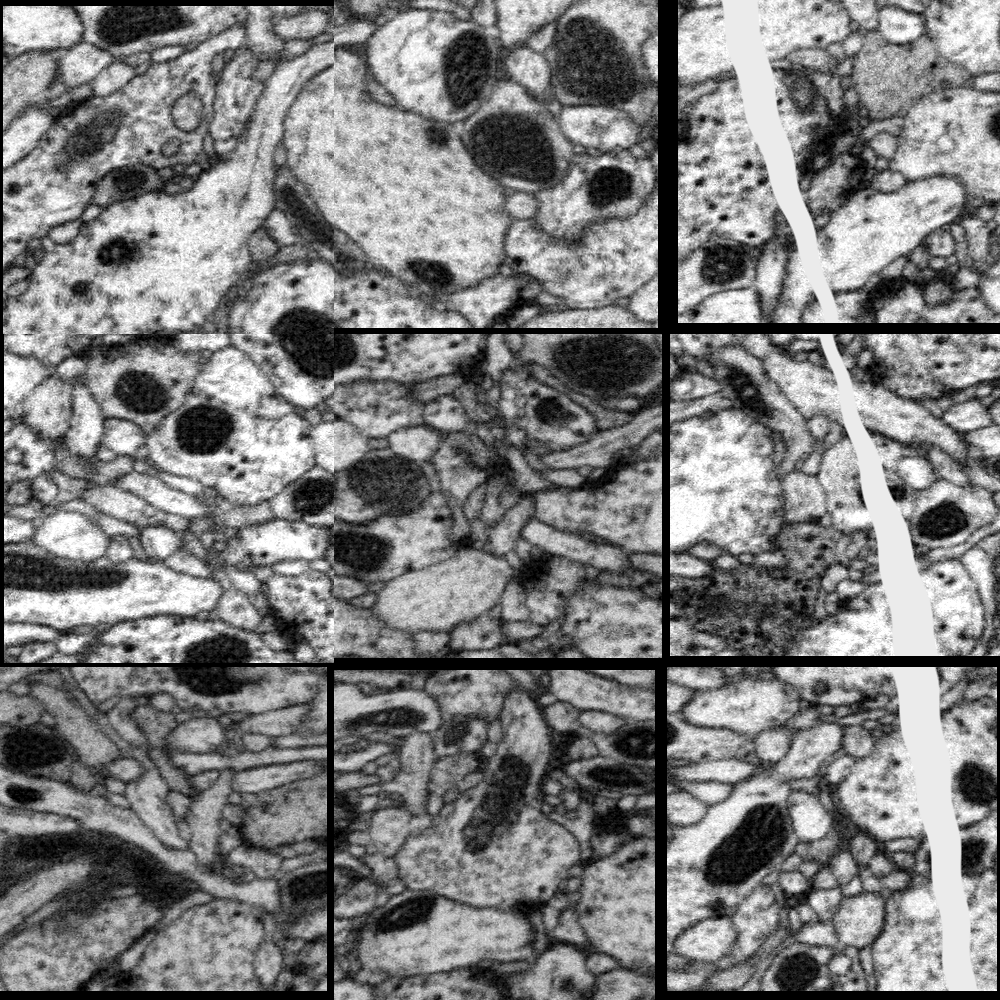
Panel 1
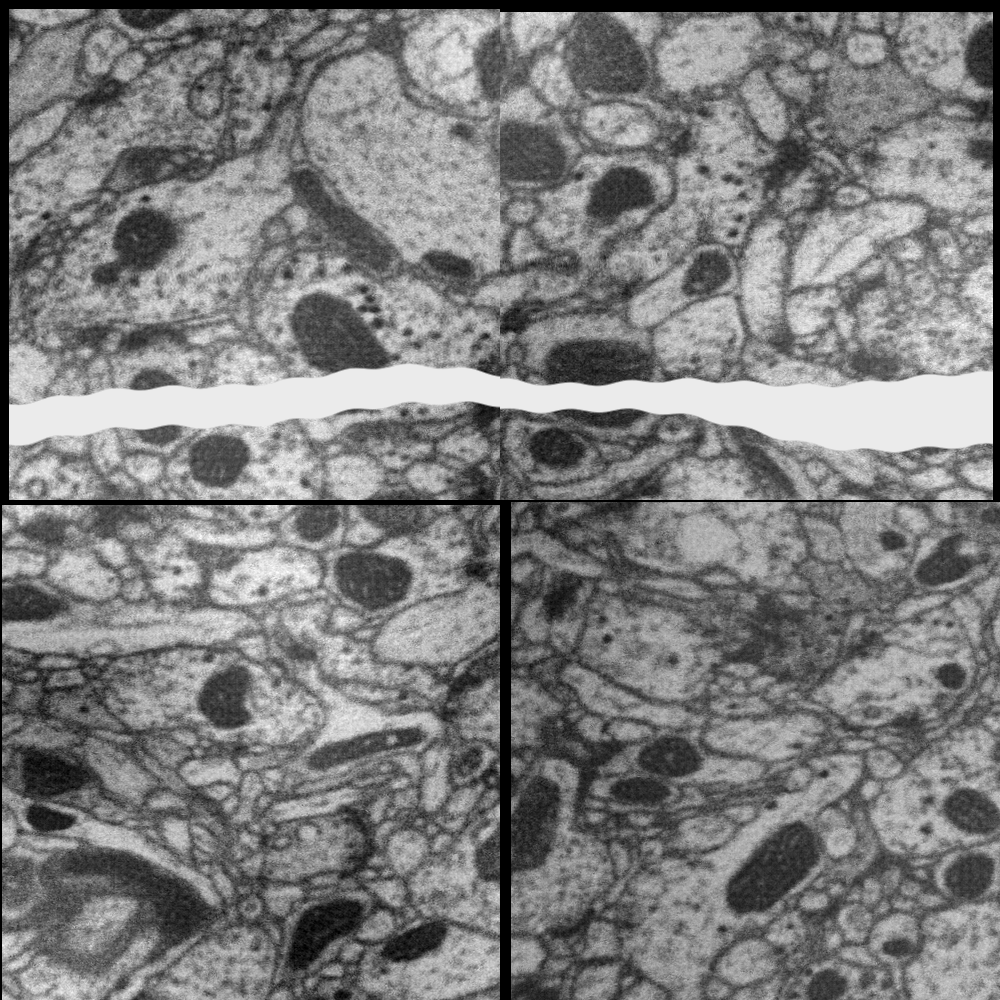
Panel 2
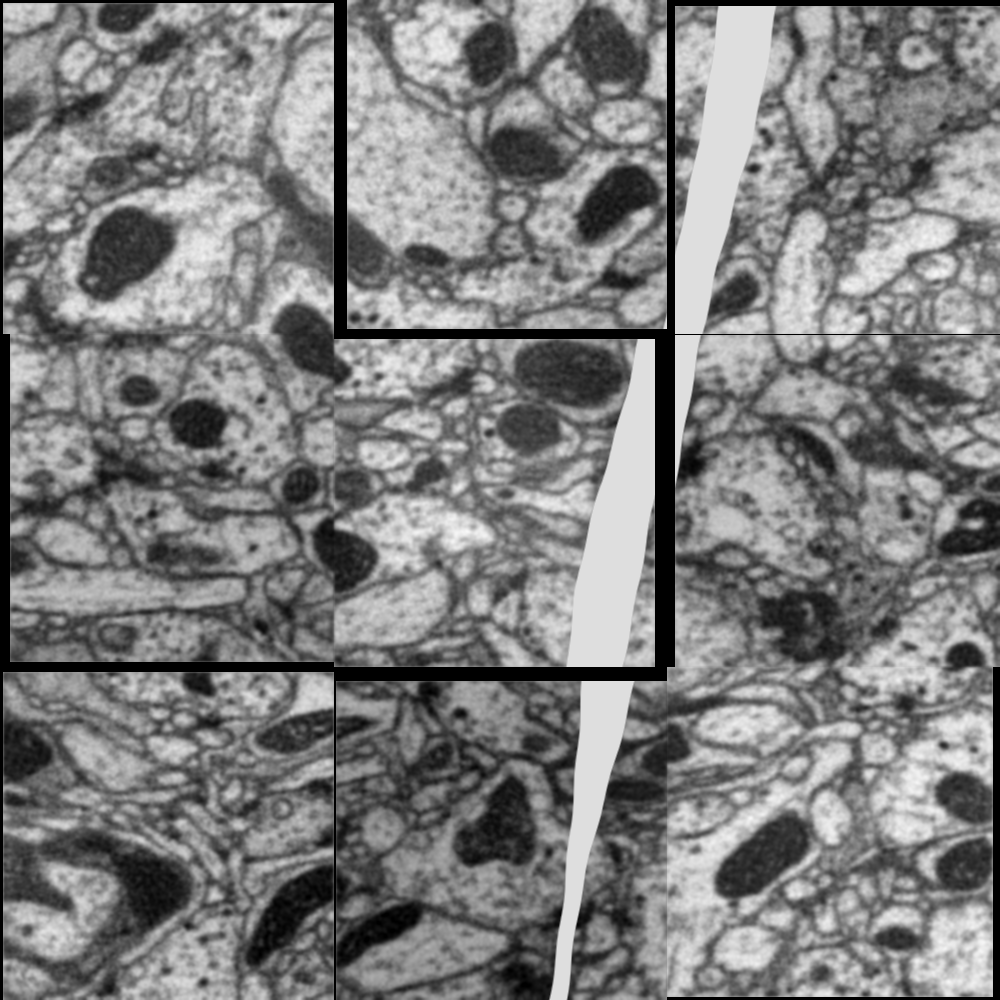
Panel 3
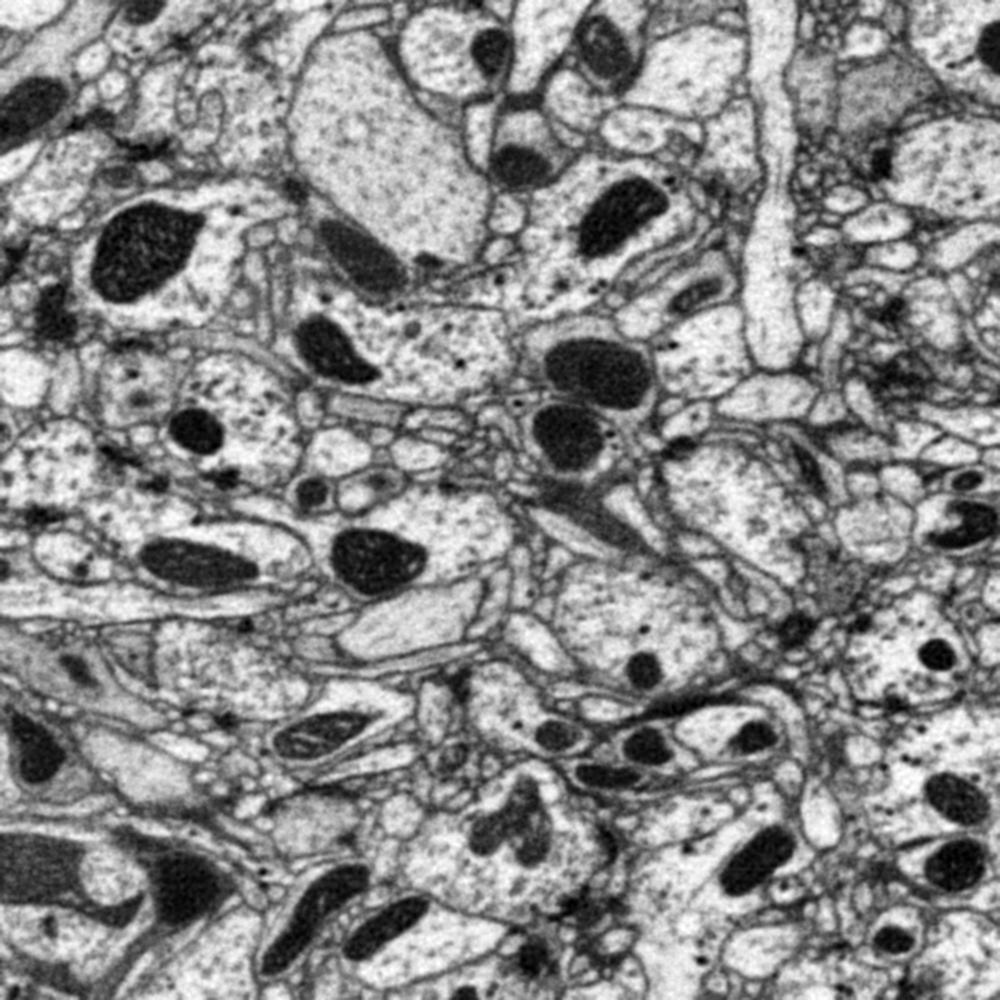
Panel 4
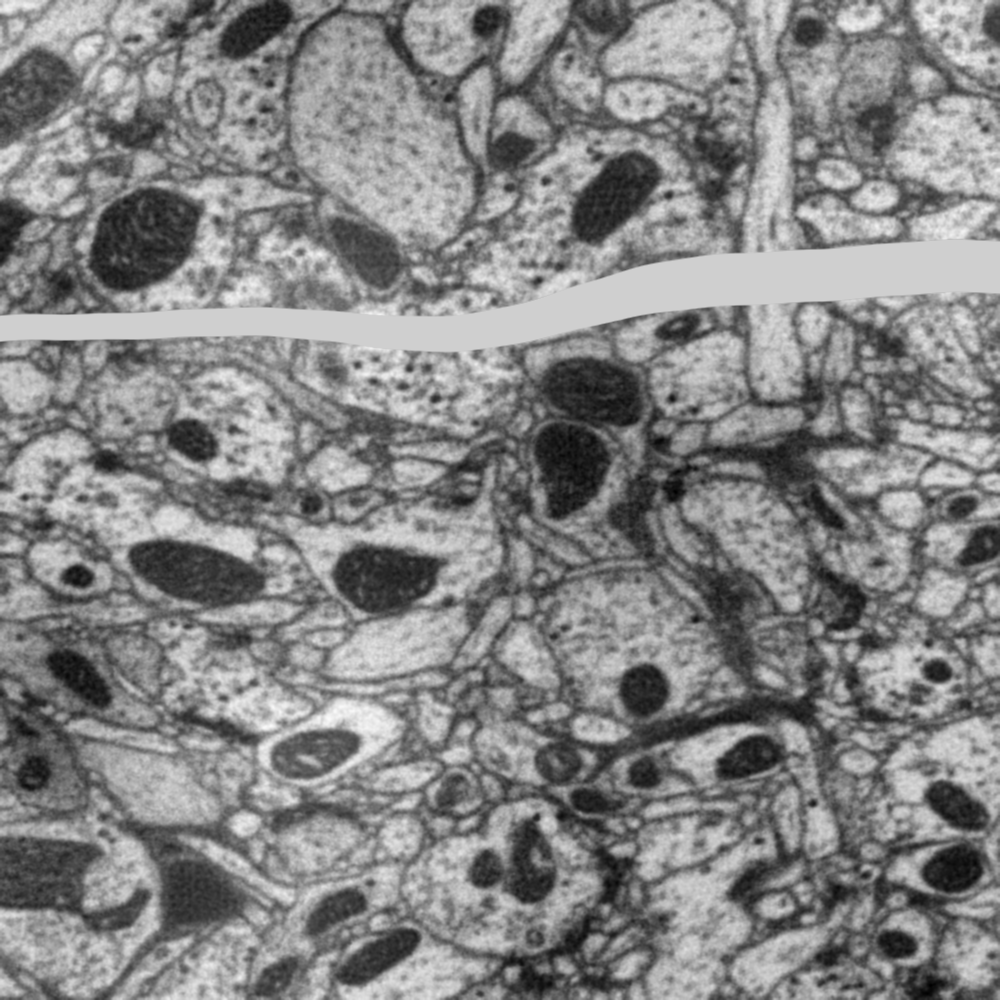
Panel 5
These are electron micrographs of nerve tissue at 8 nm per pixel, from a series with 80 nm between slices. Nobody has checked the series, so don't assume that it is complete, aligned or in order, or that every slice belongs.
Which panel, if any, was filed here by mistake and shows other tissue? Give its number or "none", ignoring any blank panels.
none

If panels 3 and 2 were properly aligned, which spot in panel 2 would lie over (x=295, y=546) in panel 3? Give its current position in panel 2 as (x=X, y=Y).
(x=311, y=580)

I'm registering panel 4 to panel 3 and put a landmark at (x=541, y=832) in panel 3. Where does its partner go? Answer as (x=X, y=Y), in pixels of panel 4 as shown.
(x=552, y=821)

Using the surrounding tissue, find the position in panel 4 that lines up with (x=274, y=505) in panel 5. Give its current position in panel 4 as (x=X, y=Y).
(x=273, y=493)

